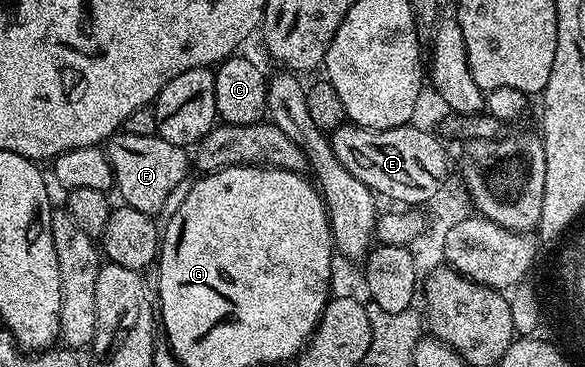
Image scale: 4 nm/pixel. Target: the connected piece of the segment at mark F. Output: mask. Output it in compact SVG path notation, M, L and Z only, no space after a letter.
M124 130L118 131L108 141L107 155L113 171L115 192L125 199L122 200L124 207L134 208L154 218L160 217L169 195L181 183L186 183L185 175L191 172L190 153L182 145L167 142L159 135L140 136Z

